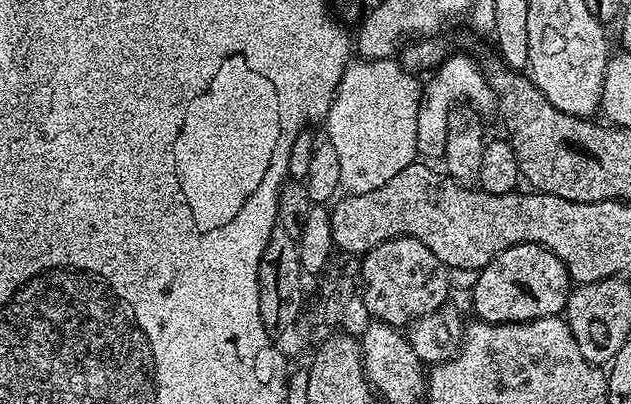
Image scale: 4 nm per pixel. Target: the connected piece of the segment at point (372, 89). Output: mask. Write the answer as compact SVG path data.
M396 58L361 59L350 62L337 86L333 104L323 120L323 128L329 134L327 143L334 147L339 161L340 186L350 195L362 195L387 185L395 173L403 173L407 165L418 158L417 126L419 109L423 102L422 84L417 84L418 76L406 71Z

